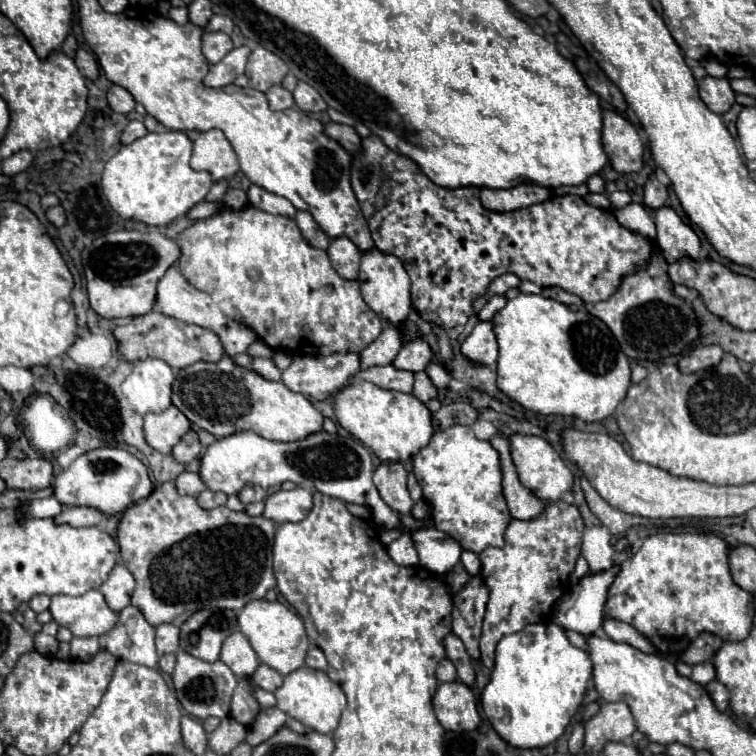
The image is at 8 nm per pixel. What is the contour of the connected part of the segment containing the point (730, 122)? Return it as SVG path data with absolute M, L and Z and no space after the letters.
M734 104L724 116L722 116L722 120L724 120L724 124L726 124L726 128L730 130L730 134L736 138L736 118L738 118L738 114L740 114L740 110L742 110L742 106L740 104Z

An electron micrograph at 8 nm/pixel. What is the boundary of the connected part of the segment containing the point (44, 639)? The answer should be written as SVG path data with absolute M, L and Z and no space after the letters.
M38 632L34 636L34 642L36 642L36 650L48 658L54 658L56 652L58 652L58 640L54 636L48 636L44 632Z

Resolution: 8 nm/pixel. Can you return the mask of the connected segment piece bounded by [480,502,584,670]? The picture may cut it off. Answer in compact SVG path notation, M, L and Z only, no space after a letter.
M550 502L536 520L512 520L504 534L504 548L486 548L480 554L480 574L490 592L480 638L480 660L488 670L494 668L494 650L502 636L550 618L552 606L564 594L566 582L580 556L582 532L584 522L574 504Z

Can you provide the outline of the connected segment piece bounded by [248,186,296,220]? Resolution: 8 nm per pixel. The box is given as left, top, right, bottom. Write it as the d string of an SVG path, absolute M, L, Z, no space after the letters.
M250 186L248 190L248 200L252 206L256 206L258 210L264 210L268 214L278 214L278 216L286 216L286 218L296 218L296 208L292 206L290 200L270 194L260 186Z

